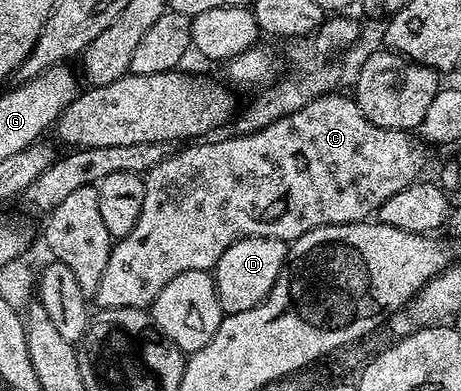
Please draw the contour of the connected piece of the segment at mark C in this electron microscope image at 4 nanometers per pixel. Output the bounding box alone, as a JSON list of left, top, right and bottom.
[96,92,424,310]

